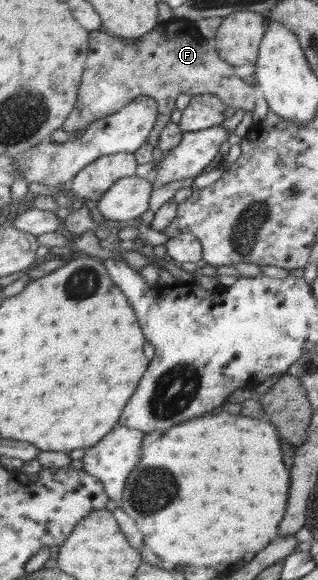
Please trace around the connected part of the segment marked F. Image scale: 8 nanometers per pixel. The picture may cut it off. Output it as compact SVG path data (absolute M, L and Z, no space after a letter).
M186 19L158 22L153 30L133 44L95 30L91 32L89 56L85 60L77 102L62 129L67 134L84 132L91 122L117 112L137 96L147 95L155 99L157 104L157 120L147 144L154 146L157 151L160 133L176 109L175 100L179 94L217 95L226 106L245 111L253 110L259 95L255 85L237 76L234 67L219 58L213 42L198 32L195 23Z

